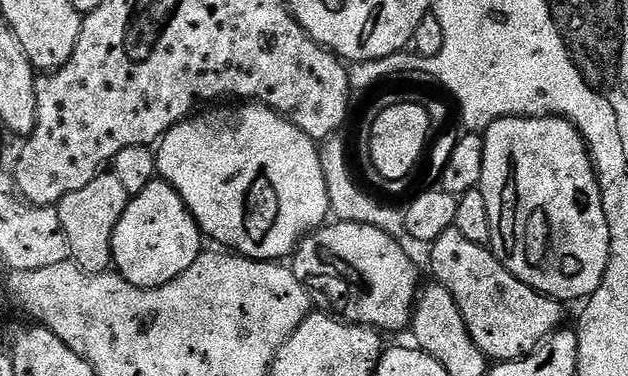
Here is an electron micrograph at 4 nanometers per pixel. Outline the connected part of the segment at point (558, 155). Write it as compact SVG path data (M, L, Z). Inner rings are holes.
M508 115L504 119L494 121L483 132L484 156L482 157L482 177L480 178L480 192L486 197L486 209L490 213L492 222L491 250L495 252L504 268L518 277L526 285L530 285L535 291L541 291L549 295L551 299L569 301L568 299L587 300L598 285L602 285L602 277L606 273L606 265L610 261L610 225L606 221L606 213L602 209L602 193L600 182L596 180L596 168L588 154L588 147L584 144L584 138L578 133L578 129L569 119L561 119L559 115Z

